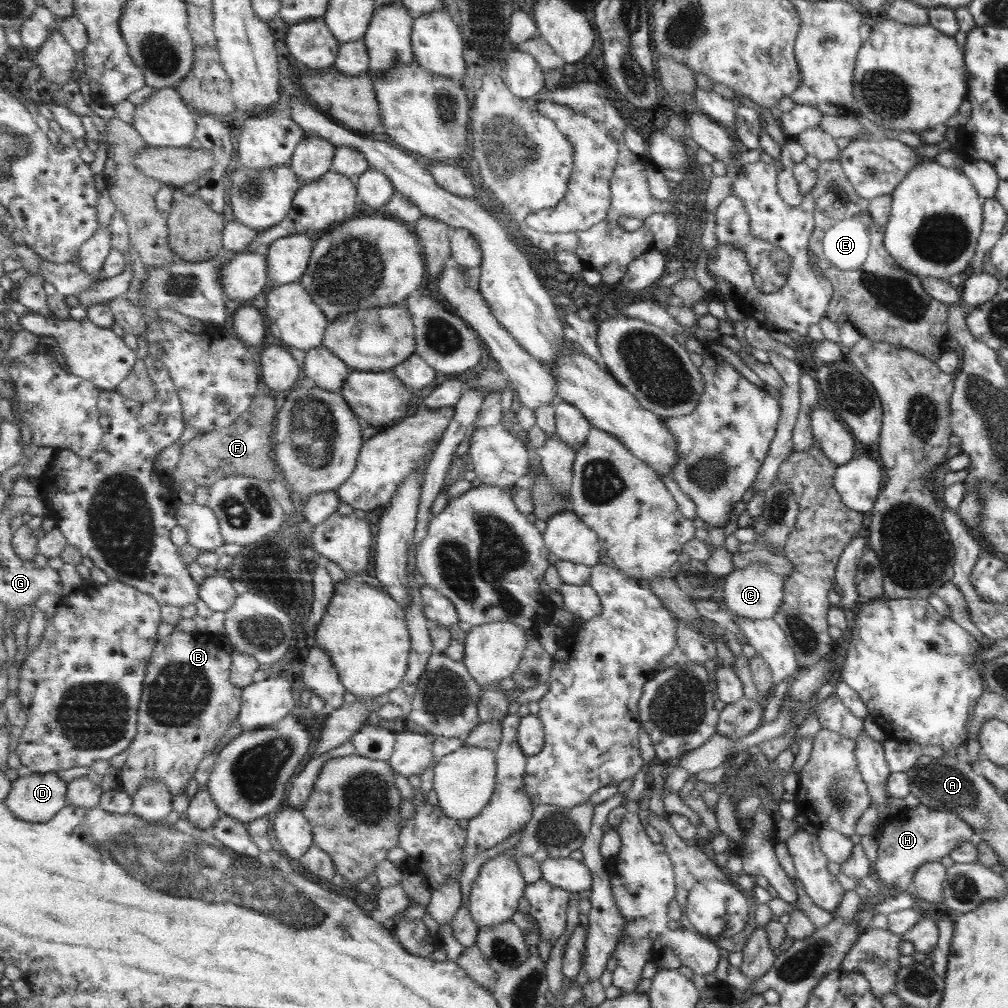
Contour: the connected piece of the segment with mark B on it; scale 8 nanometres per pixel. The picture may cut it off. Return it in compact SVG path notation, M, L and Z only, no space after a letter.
M176 629L173 630L169 636L159 638L158 644L154 650L154 655L148 666L142 699L138 710L138 734L135 737L134 743L125 750L127 752L125 753L126 760L120 769L121 780L119 782L119 787L131 796L135 796L135 793L142 787L143 783L146 783L147 779L159 779L163 781L169 787L173 796L185 793L187 784L189 784L188 780L191 780L193 776L195 777L199 764L203 762L202 760L205 759L207 755L216 751L216 748L220 746L222 740L226 738L226 732L230 731L230 728L234 726L234 720L240 716L244 689L235 686L235 684L231 682L232 653L226 651L223 645L221 645L221 640L222 636L215 634L208 634L206 632L186 634Z

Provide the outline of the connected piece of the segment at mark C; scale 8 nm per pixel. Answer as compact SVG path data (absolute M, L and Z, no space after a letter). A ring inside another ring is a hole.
M749 564L747 568L734 569L723 578L723 600L733 617L737 616L745 620L774 619L775 612L781 604L784 577L772 573L761 564Z

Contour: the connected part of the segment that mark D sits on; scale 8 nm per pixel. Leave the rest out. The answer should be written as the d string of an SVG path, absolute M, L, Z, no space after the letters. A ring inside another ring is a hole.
M26 772L12 782L12 789L4 802L21 820L34 823L49 822L69 804L68 783L55 773Z

